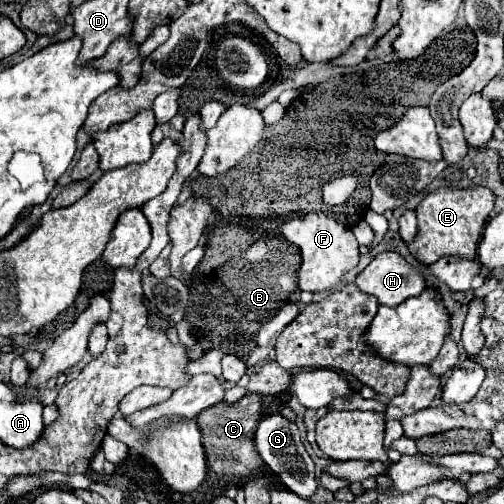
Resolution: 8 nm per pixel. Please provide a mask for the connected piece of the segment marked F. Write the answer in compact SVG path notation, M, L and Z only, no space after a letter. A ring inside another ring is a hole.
M309 213L305 217L289 219L283 223L281 233L287 241L295 243L301 249L301 269L299 269L299 289L321 293L321 291L333 291L337 283L343 281L343 275L347 269L353 269L359 263L359 243L355 235L345 229L341 223L327 215Z

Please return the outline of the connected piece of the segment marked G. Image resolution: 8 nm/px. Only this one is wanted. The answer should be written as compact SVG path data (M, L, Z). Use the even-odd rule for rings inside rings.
M271 413L265 419L261 419L257 431L255 431L255 445L259 455L263 457L263 461L273 469L273 473L283 481L283 485L297 493L299 497L311 497L317 489L317 479L315 479L315 465L313 459L309 457L301 435L299 435L299 427L285 419L281 413Z

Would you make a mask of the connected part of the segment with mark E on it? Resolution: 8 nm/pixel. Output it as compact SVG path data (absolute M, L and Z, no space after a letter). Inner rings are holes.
M477 185L467 189L451 189L439 187L431 191L419 205L417 205L417 219L419 219L419 237L409 245L409 251L423 263L431 265L443 255L455 255L465 259L477 257L477 247L489 221L489 213L495 205L495 193L489 187Z

